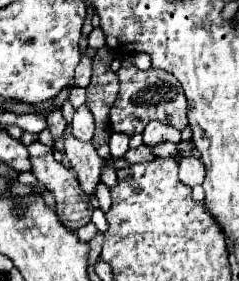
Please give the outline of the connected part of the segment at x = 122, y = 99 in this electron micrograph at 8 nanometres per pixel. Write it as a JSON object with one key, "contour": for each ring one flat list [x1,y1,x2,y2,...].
{"contour":[[127,58,121,60,121,68,117,72,119,78,119,94,111,106,109,112,109,126,111,132,121,132,127,136,141,134,143,128,151,120,159,120,163,124,169,124,183,132,187,128,187,102,183,88,175,76,171,76,165,70,139,70,135,64,131,64]]}

